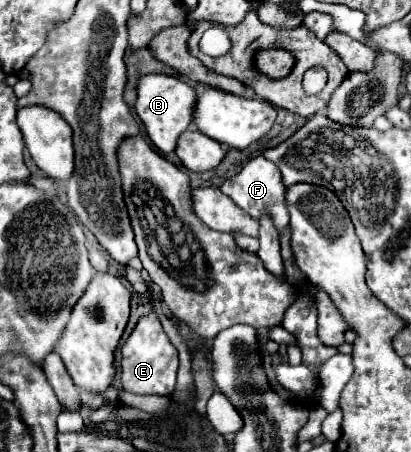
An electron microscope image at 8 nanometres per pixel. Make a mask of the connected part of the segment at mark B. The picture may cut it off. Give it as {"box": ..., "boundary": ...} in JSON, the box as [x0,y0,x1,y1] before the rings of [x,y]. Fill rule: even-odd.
{"box":[136,73,196,153],"boundary":[[[150,73],[140,77],[138,81],[138,89],[136,89],[136,115],[140,117],[140,121],[144,123],[146,135],[150,137],[150,141],[162,151],[162,153],[170,153],[176,147],[176,139],[180,137],[182,131],[186,131],[192,123],[192,111],[194,111],[194,103],[196,103],[196,93],[194,89],[180,81],[178,77],[172,75],[158,75],[158,73]]]}

